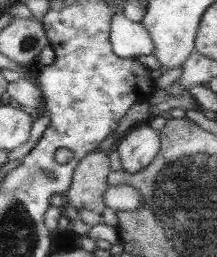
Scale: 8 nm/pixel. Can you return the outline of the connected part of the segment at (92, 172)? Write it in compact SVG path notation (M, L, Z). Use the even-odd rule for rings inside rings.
M93 150L80 162L65 202L78 212L81 220L91 227L97 224L117 226L117 211L105 203L105 192L111 185L111 160L103 151Z

